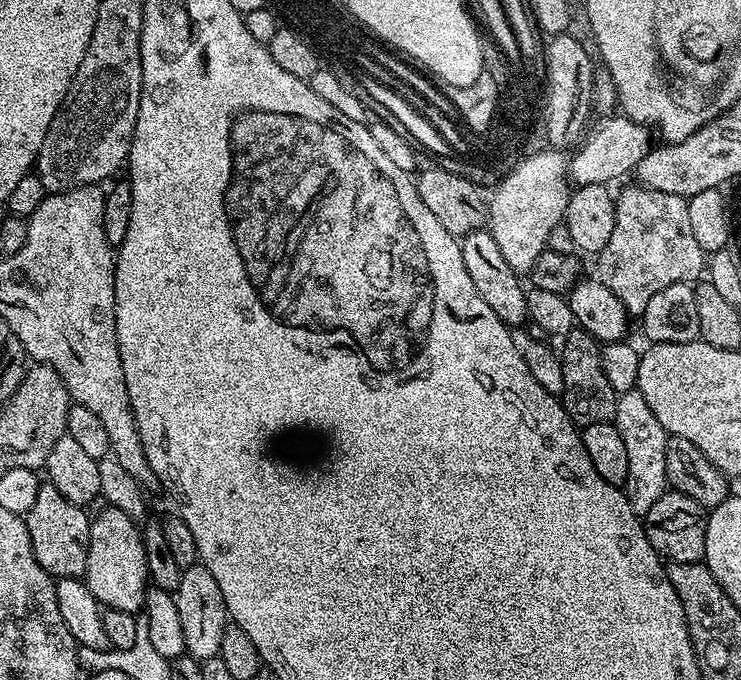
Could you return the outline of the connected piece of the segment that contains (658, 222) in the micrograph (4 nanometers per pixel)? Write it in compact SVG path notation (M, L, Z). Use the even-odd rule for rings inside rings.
M631 187L615 197L614 234L610 234L610 242L595 257L595 275L626 306L629 317L638 318L658 290L679 280L699 281L706 272L706 254L694 239L685 197Z

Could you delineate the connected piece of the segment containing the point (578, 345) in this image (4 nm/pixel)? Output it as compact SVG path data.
M583 330L569 332L561 344L564 345L559 345L558 355L562 366L562 394L558 399L568 417L581 429L615 421L618 394L602 371L601 345L592 339L590 333Z

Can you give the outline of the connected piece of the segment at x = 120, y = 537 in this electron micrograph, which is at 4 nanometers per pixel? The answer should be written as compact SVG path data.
M108 507L92 520L90 550L83 579L90 594L94 594L94 598L104 608L126 610L133 614L143 609L144 594L150 587L146 550L137 521L122 514L122 510Z

